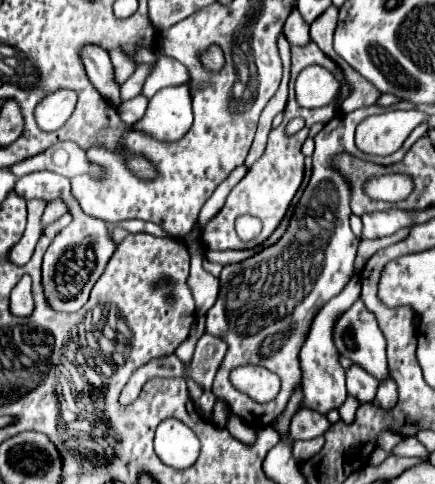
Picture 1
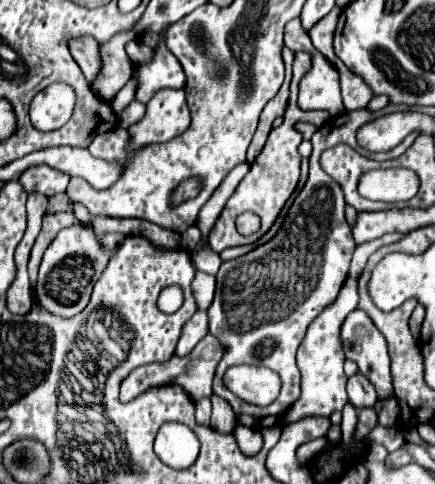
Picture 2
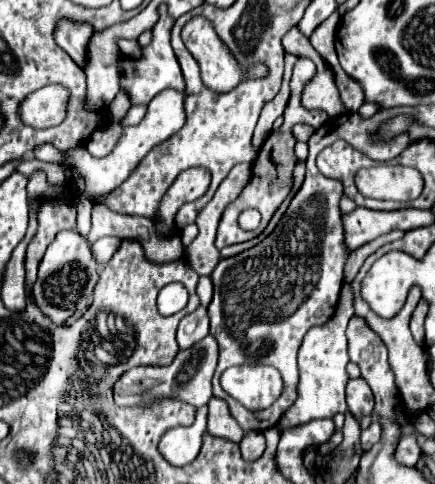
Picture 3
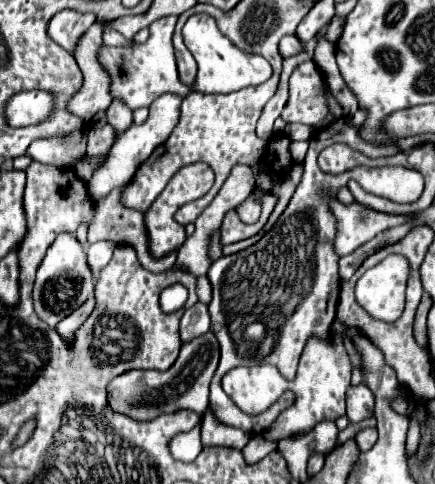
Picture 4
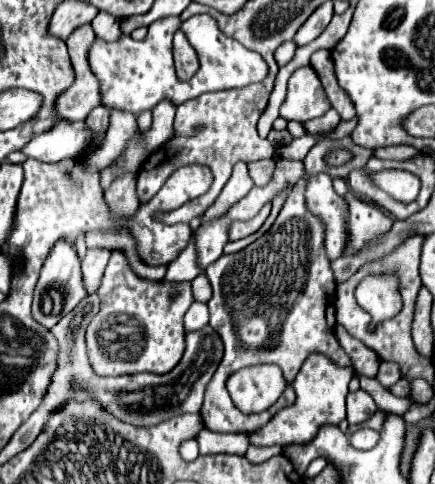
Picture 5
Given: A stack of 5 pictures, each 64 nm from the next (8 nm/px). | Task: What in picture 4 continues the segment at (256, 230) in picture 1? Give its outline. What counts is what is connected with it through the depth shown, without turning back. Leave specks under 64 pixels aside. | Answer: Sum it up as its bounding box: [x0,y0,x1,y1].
[238,196,260,224]

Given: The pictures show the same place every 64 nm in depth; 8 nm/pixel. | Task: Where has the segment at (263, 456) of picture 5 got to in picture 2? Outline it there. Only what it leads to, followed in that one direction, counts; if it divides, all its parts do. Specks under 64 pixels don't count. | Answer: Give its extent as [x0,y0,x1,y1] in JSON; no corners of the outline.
[232,424,262,456]

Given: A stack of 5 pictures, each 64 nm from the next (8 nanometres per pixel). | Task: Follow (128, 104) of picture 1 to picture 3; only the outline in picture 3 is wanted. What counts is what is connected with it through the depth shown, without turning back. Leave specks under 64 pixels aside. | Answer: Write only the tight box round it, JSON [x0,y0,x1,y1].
[120,106,146,126]

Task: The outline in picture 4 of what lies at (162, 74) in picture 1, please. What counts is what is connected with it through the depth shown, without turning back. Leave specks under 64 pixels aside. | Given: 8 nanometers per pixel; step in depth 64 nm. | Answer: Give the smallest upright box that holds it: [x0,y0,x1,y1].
[100,16,188,110]

